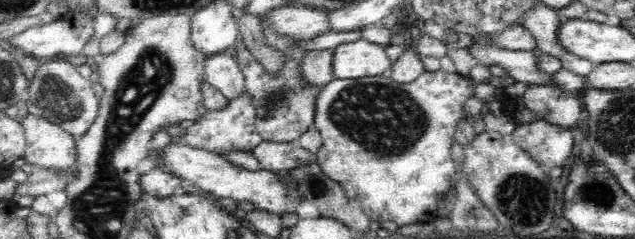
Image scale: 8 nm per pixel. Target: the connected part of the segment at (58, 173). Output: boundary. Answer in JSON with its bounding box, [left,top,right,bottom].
[16,165,79,196]

